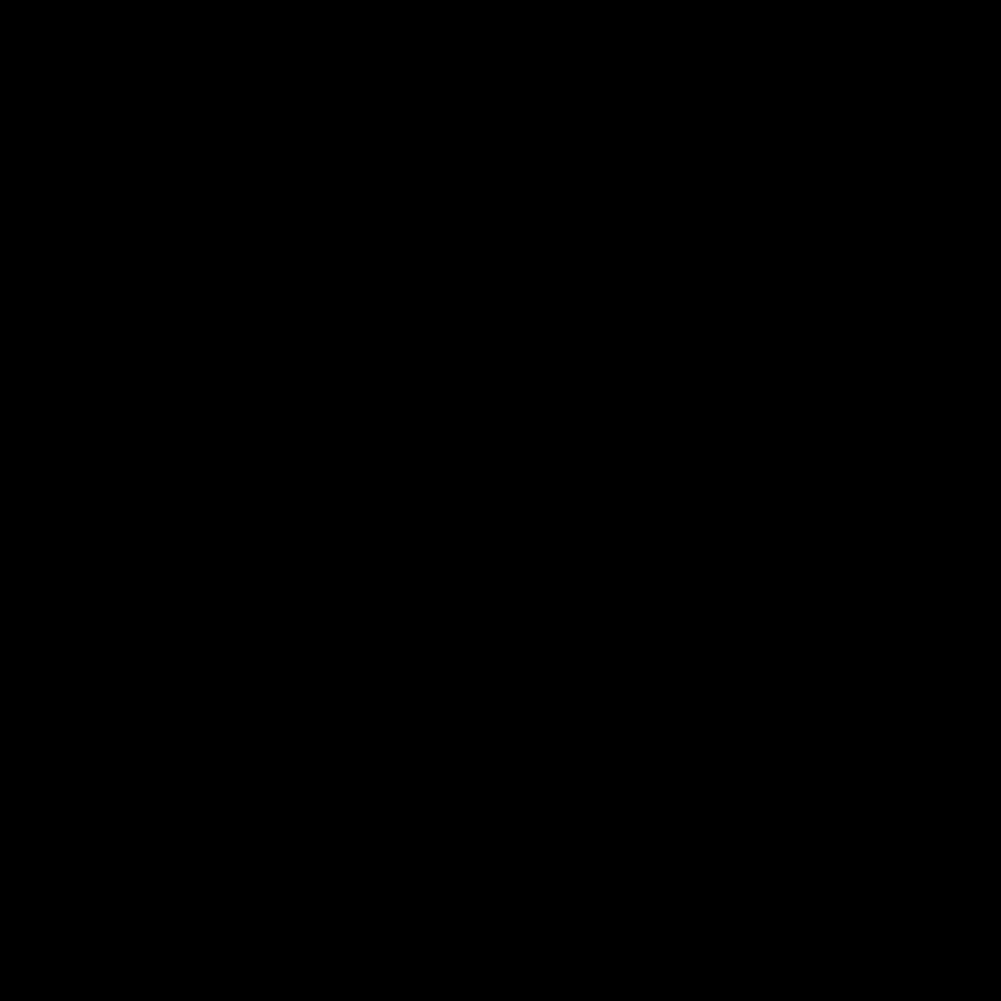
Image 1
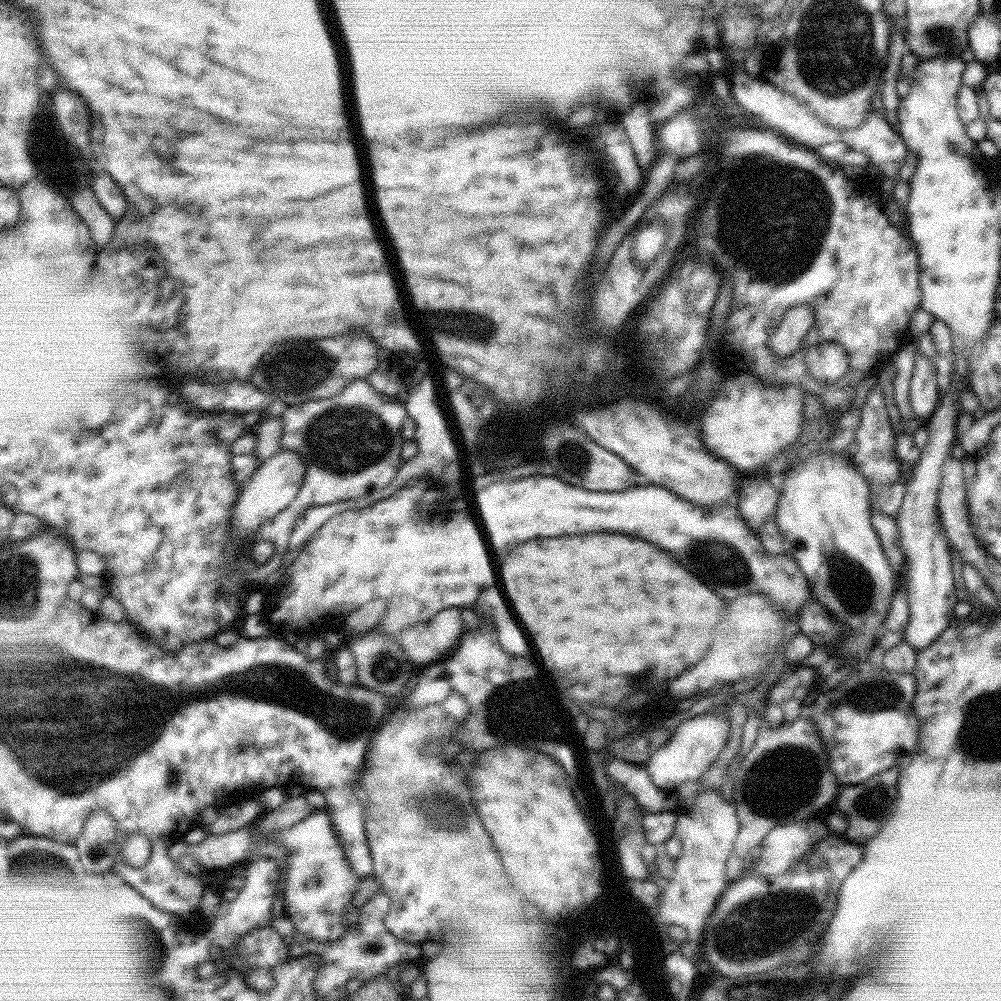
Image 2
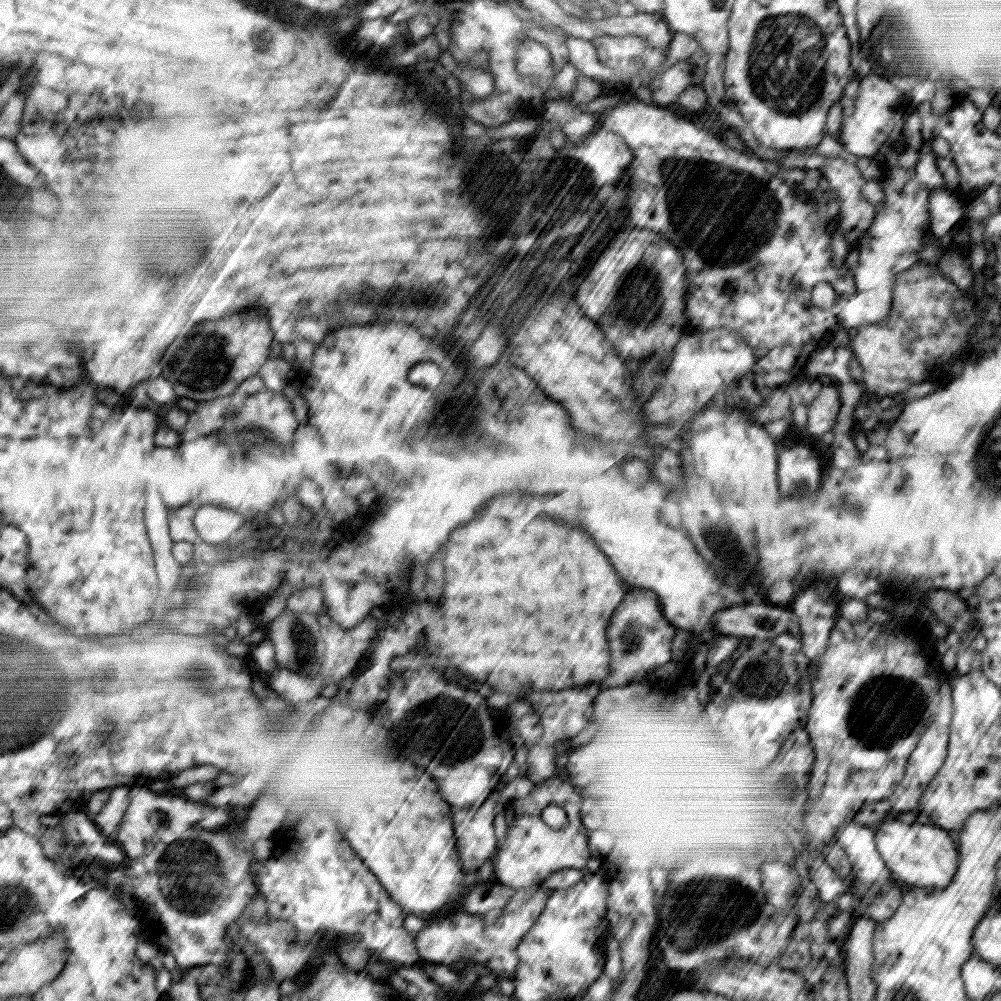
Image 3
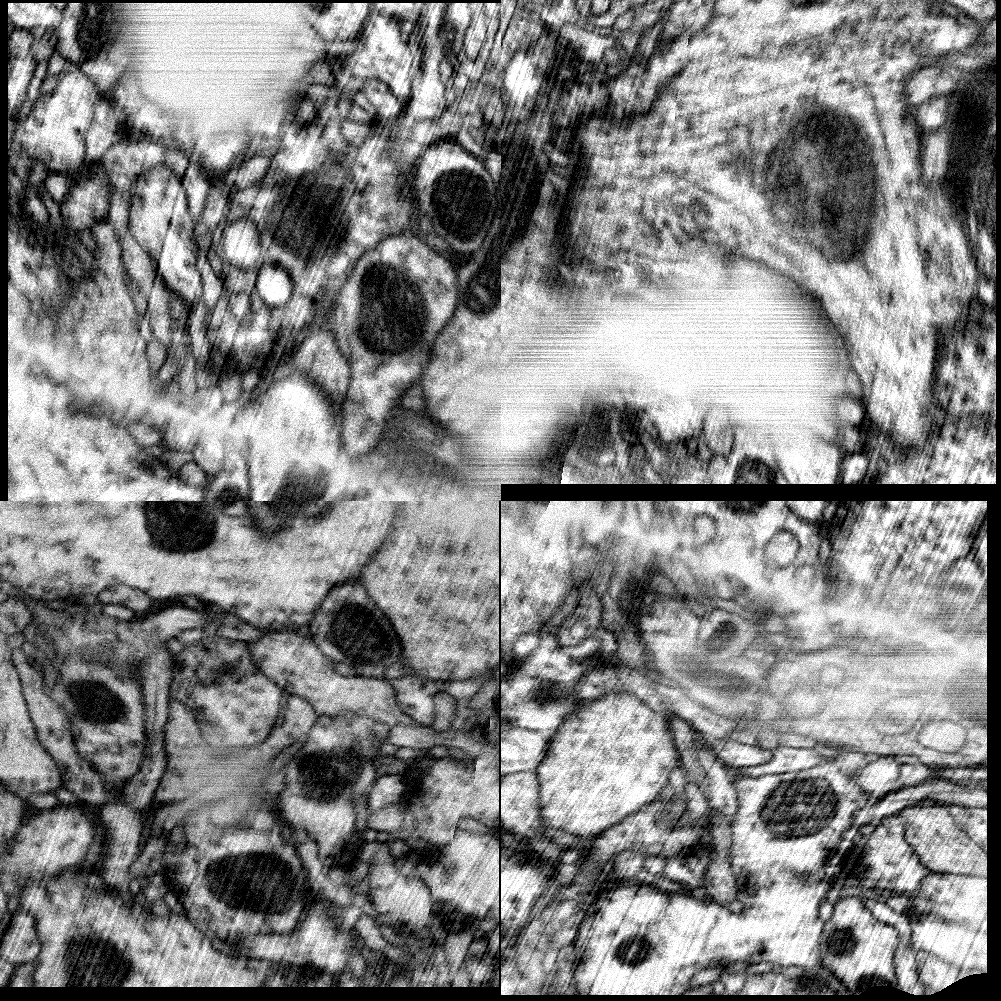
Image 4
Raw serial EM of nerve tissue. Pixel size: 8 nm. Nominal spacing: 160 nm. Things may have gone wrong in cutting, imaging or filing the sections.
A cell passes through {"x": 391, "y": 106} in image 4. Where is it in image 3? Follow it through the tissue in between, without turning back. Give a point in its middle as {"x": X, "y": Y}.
{"x": 663, "y": 88}

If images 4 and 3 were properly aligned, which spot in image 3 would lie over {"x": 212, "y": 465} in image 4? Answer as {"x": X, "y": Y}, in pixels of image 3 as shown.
{"x": 807, "y": 445}

